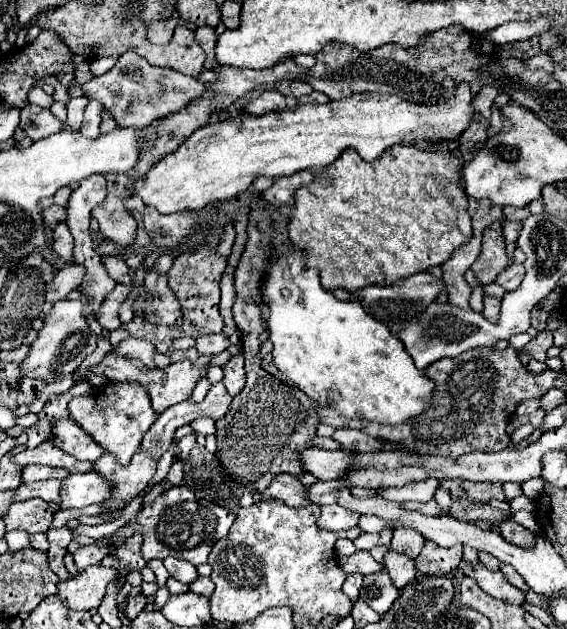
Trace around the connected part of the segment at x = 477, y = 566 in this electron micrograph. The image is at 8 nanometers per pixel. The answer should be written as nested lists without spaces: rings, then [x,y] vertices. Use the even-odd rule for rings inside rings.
[[[476,561],[476,563],[462,563],[464,575],[474,577],[476,583],[492,597],[496,599],[504,599],[510,603],[524,603],[524,593],[520,589],[516,589],[514,585],[510,585],[510,581],[502,575],[502,571],[490,571],[484,563]]]

